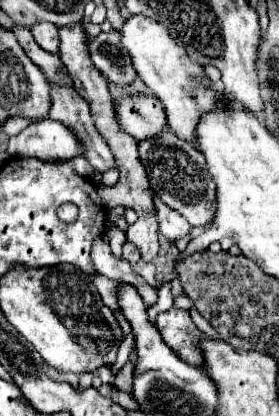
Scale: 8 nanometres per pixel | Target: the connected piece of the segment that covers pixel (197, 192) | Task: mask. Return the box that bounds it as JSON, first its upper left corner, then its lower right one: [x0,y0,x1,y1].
[139,130,215,226]

